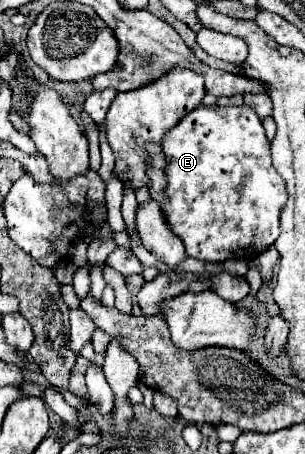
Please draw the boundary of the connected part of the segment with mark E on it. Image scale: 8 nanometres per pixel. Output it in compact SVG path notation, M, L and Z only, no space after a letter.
M197 106L163 136L161 150L167 158L167 188L161 210L169 228L185 244L187 256L203 262L225 262L231 258L251 260L279 238L279 214L287 202L287 190L283 178L271 164L263 124L249 106Z

